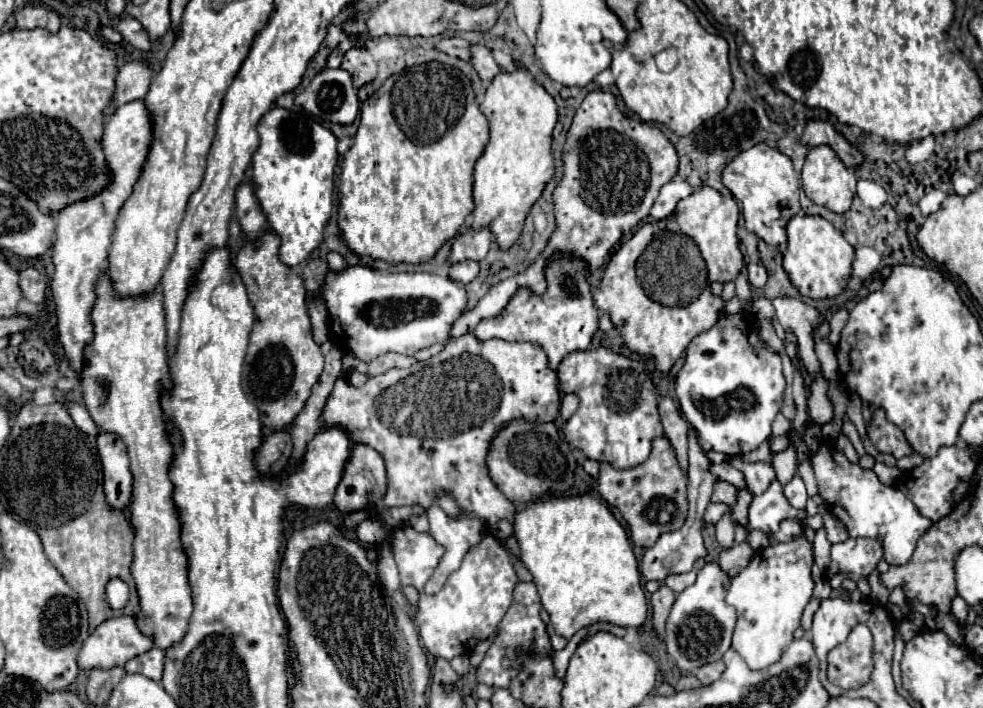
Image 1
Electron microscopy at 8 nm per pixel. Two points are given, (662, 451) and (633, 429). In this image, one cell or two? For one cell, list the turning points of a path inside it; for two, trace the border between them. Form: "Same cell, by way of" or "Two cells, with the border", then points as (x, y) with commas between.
Two cells, with the border (601, 464), (610, 463), (615, 469), (636, 467), (649, 458), (653, 439), (664, 436)

